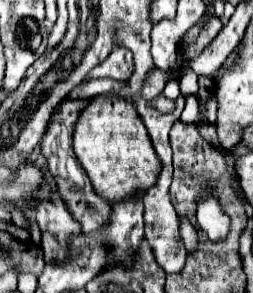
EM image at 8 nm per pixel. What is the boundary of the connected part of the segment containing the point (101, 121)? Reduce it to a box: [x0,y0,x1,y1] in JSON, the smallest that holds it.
[73,95,159,203]

